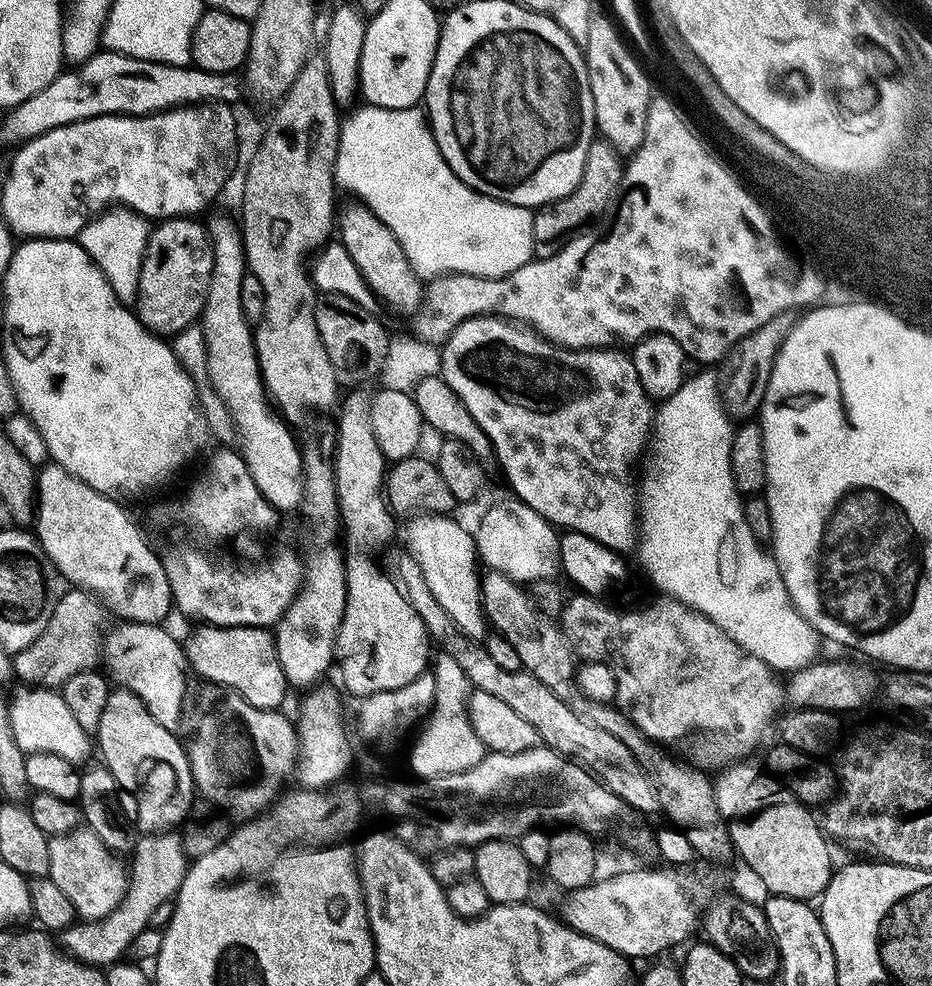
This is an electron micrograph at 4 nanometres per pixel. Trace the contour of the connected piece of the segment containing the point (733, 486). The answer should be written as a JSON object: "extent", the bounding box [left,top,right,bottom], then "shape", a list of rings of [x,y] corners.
{"extent":[638,370,822,674],"shape":[[[700,370],[697,376],[689,375],[684,384],[672,397],[665,399],[658,408],[658,423],[654,428],[654,448],[656,453],[652,456],[652,469],[642,476],[642,485],[638,490],[638,553],[640,552],[640,564],[644,567],[646,575],[652,579],[652,584],[657,588],[657,593],[667,594],[674,600],[680,600],[696,612],[701,612],[710,622],[714,622],[738,646],[742,646],[750,654],[762,658],[773,670],[780,674],[791,674],[799,668],[807,668],[809,664],[817,659],[822,645],[822,637],[813,628],[807,618],[799,612],[792,604],[790,594],[786,590],[786,582],[780,573],[780,567],[776,564],[776,558],[771,551],[766,550],[765,545],[754,536],[744,513],[745,497],[740,487],[736,484],[734,470],[732,469],[732,437],[734,435],[734,420],[730,415],[723,399],[722,384],[712,370]]]}

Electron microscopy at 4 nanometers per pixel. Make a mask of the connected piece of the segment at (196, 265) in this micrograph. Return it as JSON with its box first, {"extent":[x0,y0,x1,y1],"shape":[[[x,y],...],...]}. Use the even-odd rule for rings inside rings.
{"extent":[134,216,214,338],"shape":[[[173,216],[170,220],[159,221],[148,233],[134,311],[136,317],[161,338],[173,338],[204,315],[214,258],[212,239],[205,225],[198,221]]]}

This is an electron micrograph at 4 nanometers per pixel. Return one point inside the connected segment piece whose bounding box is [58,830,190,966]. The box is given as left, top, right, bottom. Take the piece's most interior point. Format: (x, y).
(158, 862)

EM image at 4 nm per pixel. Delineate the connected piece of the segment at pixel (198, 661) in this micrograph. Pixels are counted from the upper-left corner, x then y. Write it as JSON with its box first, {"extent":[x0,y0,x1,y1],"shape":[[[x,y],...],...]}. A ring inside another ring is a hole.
{"extent":[186,624,290,707],"shape":[[[213,624],[197,627],[197,632],[186,640],[188,667],[204,680],[221,684],[221,689],[237,692],[250,706],[281,707],[290,685],[282,674],[276,653],[276,637],[267,628],[219,628]]]}

